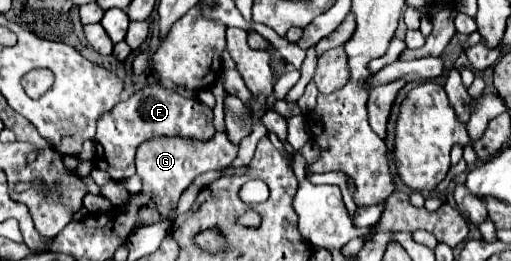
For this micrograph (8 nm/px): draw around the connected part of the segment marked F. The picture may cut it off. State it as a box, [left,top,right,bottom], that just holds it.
[93,83,213,181]

